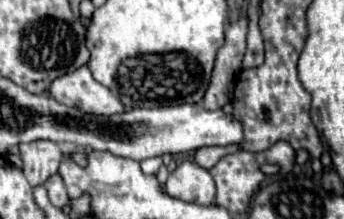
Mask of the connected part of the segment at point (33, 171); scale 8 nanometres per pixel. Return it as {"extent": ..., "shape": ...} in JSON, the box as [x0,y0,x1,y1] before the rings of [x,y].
{"extent":[20,141,62,185],"shape":[[[32,141],[20,145],[22,171],[30,185],[44,183],[50,175],[54,175],[62,161],[62,151],[52,141]]]}

